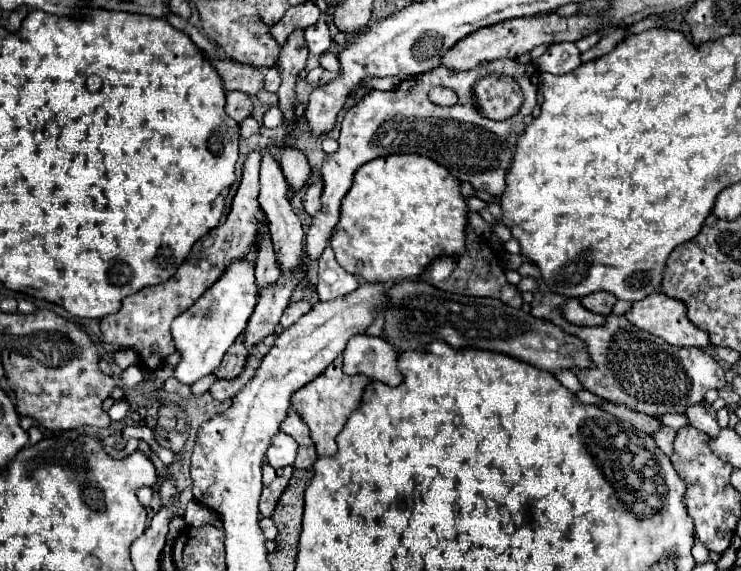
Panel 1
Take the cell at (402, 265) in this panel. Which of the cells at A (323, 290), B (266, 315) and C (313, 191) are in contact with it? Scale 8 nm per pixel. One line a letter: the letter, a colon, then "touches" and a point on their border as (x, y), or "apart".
A: touches (341, 266)
B: touches (380, 157)
C: apart

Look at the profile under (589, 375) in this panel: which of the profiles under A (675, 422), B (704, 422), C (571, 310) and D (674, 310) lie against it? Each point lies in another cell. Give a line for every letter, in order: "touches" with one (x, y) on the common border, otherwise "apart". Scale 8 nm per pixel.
A: touches (668, 413)
B: touches (692, 405)
C: touches (575, 324)
D: touches (659, 337)

